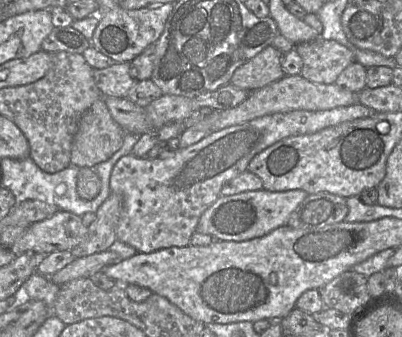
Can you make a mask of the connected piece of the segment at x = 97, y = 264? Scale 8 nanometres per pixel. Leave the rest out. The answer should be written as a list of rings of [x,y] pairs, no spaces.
[[[109,250],[74,259],[60,271],[49,276],[49,280],[60,286],[78,278],[90,278],[106,266],[119,261],[118,255]]]

